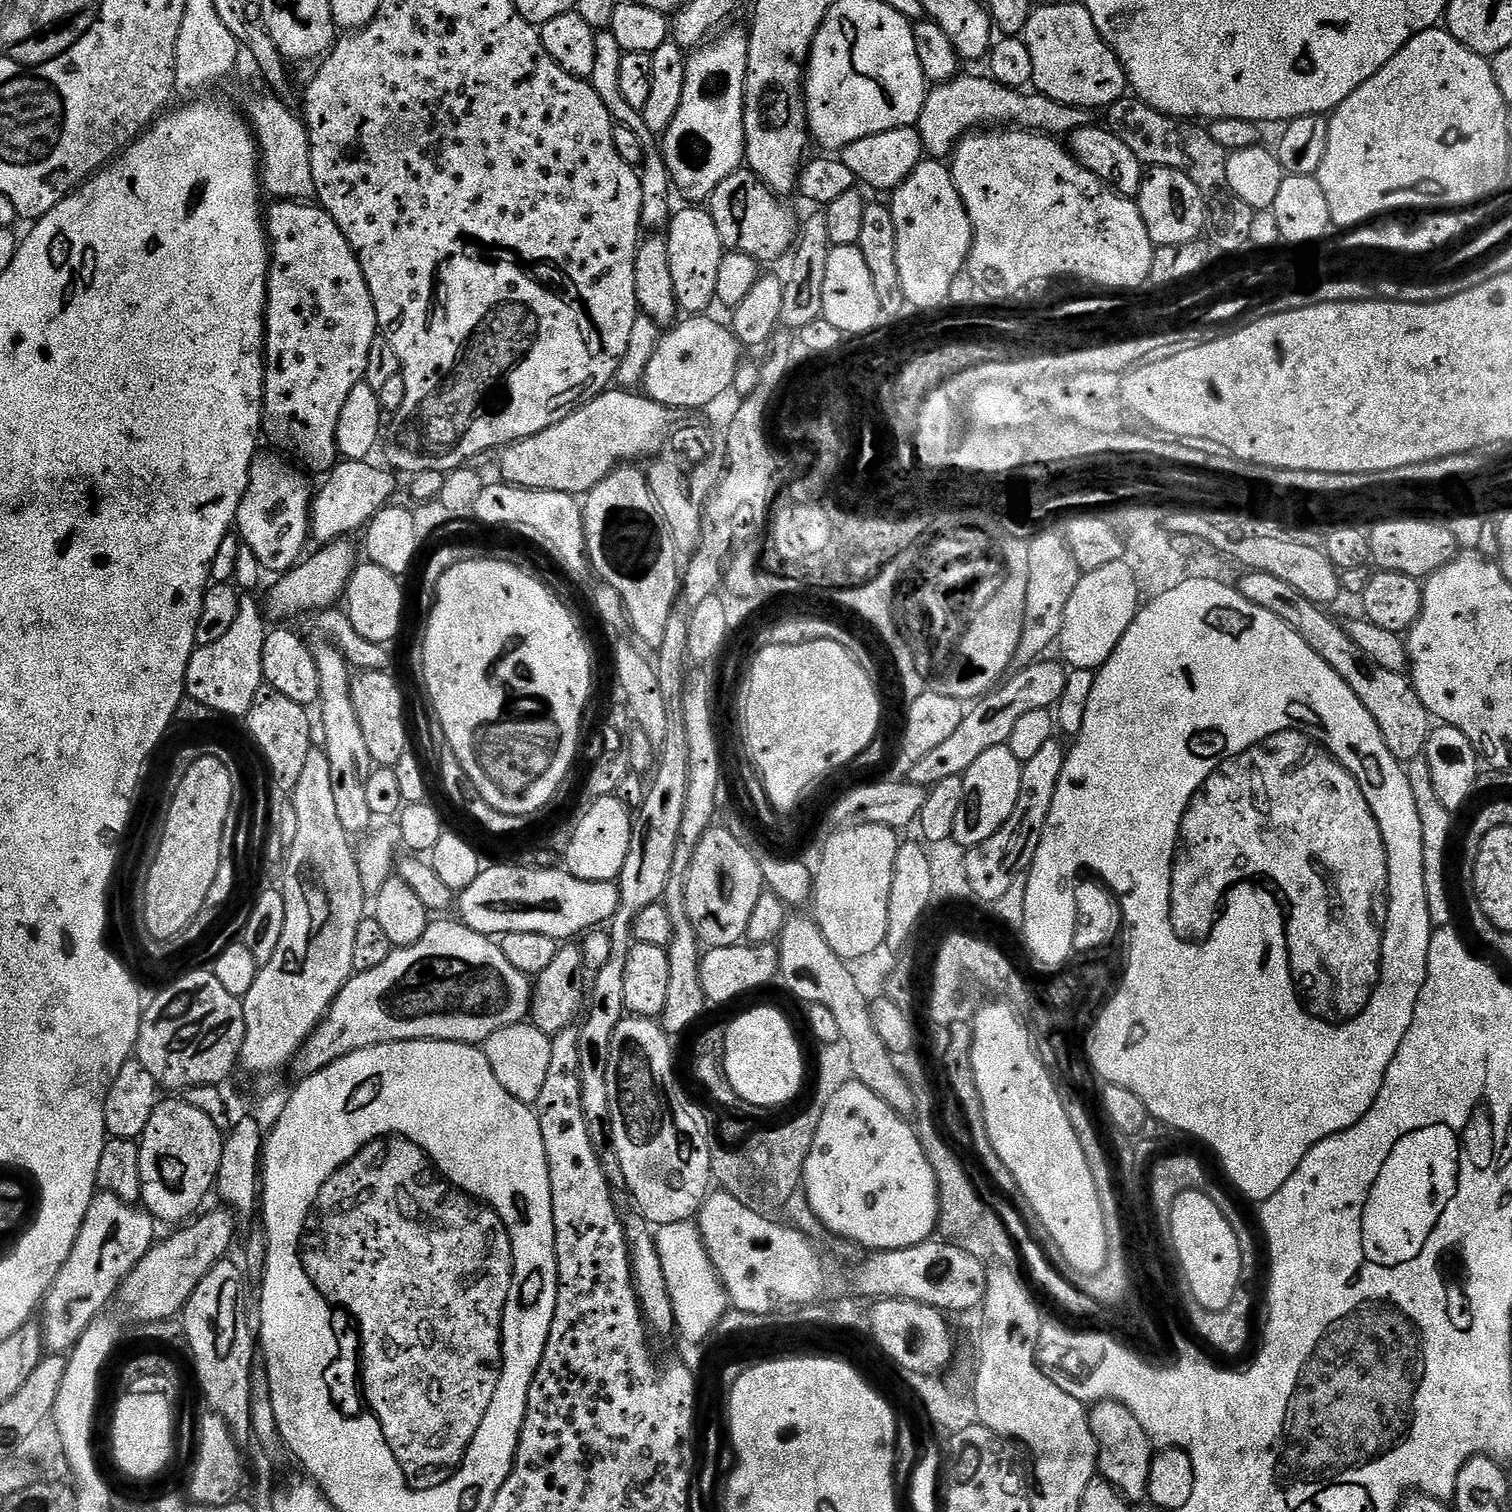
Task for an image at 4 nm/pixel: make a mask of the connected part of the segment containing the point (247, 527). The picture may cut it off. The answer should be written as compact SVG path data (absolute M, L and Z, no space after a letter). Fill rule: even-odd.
M261 451L252 460L248 490L236 515L235 527L241 541L258 558L261 569L283 574L305 555L304 543L310 540L314 488L304 481L305 473L293 467L283 455L268 452Z

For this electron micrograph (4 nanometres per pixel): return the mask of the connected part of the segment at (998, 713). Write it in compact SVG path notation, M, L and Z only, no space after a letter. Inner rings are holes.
M1041 658L1034 664L1023 665L1020 672L1013 671L999 686L991 692L980 697L965 711L962 722L942 746L934 746L930 754L926 754L921 760L911 761L906 780L912 784L931 786L942 782L942 778L954 778L963 776L986 750L994 750L994 746L1007 744L1010 738L1010 730L1014 730L1014 722L1022 718L1030 710L1051 709L1062 698L1062 692L1066 688L1068 672L1063 663Z

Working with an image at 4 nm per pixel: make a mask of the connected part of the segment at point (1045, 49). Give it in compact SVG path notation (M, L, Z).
M1082 2L1033 7L1024 27L1022 39L1030 50L1030 63L1034 66L1031 87L1039 95L1059 104L1089 110L1097 110L1096 108L1107 110L1114 102L1125 99L1130 88L1128 76L1124 73L1124 68L1120 65L1114 50L1104 41L1102 34L1098 34L1098 26L1094 26L1094 18L1090 18L1090 10L1086 10Z

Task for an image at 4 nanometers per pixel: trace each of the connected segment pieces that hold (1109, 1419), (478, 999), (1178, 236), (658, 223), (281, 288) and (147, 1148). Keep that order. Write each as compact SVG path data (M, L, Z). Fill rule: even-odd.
M1099 1400L1091 1405L1088 1421L1098 1446L1098 1472L1107 1483L1116 1487L1117 1492L1129 1502L1144 1500L1148 1495L1150 1466L1154 1455L1154 1444L1148 1441L1148 1432L1141 1420L1134 1418L1125 1404L1116 1400Z
M436 918L429 923L426 934L422 934L422 938L418 942L414 942L405 948L393 947L391 954L386 958L386 962L382 962L365 972L356 972L351 980L344 983L344 988L336 996L336 1001L328 1008L328 1012L321 1020L320 1025L308 1035L307 1042L296 1053L294 1069L296 1068L297 1077L303 1078L312 1076L315 1072L321 1072L323 1068L330 1066L335 1060L351 1057L351 1052L360 1052L363 1048L371 1050L377 1046L387 1046L399 1040L445 1040L446 1042L480 1046L490 1038L490 1034L494 1034L511 1024L521 1023L525 1019L526 1009L532 1001L534 985L529 976L522 970L514 970L514 966L510 966L506 954L502 954L500 945L495 939L478 932L475 927L467 928L466 925L459 924L456 920L440 919L444 918Z
M1153 168L1145 175L1138 197L1142 222L1150 234L1153 245L1174 246L1201 239L1206 228L1206 209L1198 186L1178 170Z
M600 30L596 32L596 49L594 50L594 74L590 78L592 89L606 102L606 110L610 110L613 121L616 124L626 126L638 134L638 142L642 142L644 151L644 163L639 165L640 185L642 186L642 210L640 211L640 222L648 230L664 230L668 227L674 211L672 196L672 175L668 173L668 167L664 161L661 145L658 143L657 133L651 132L646 126L643 115L627 104L626 98L622 98L618 73L620 72L622 58L625 52L618 46L618 38L614 38L611 30ZM660 228L660 229L656 229Z
M281 200L273 205L266 212L270 267L262 432L266 440L268 436L273 449L287 454L297 465L305 464L300 466L309 473L328 474L340 456L336 445L336 427L342 406L346 406L350 390L354 390L354 386L365 379L368 359L378 340L380 322L360 259L328 211L315 203L295 200Z
M187 1099L168 1100L165 1104L163 1101L157 1103L154 1114L150 1114L150 1122L146 1122L146 1130L138 1143L143 1207L157 1221L165 1220L171 1226L195 1217L208 1191L213 1191L218 1162L222 1162L224 1136L214 1122L210 1122L202 1110L190 1106Z

